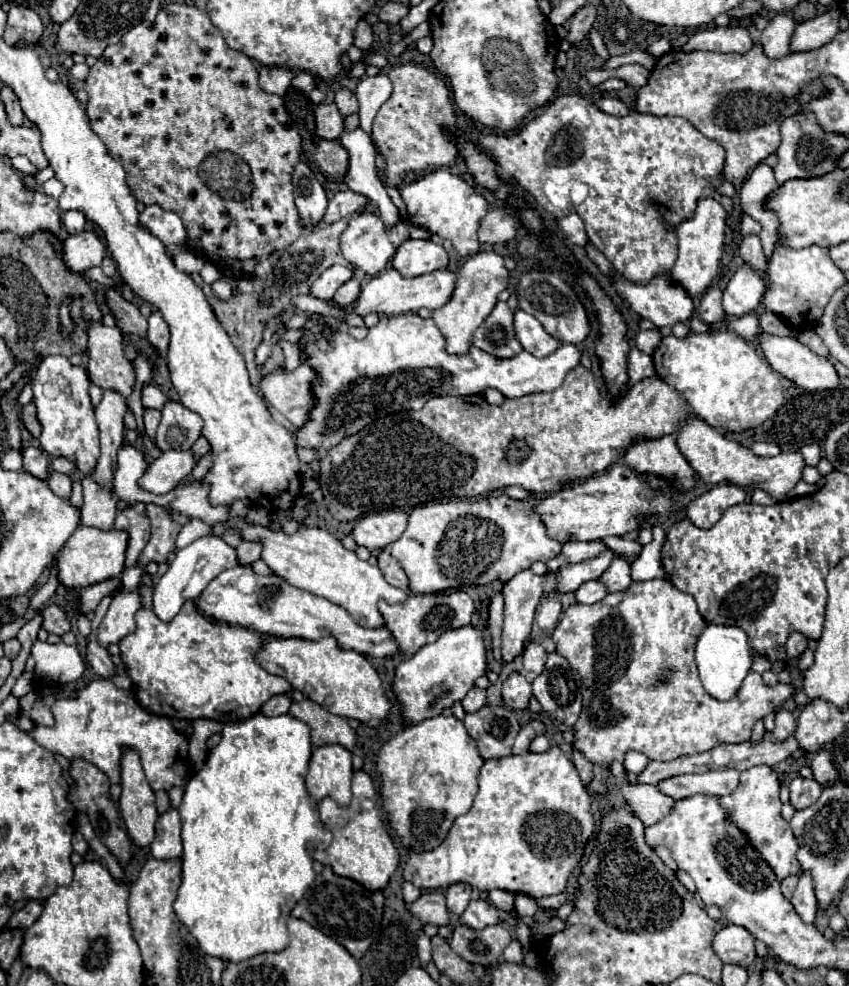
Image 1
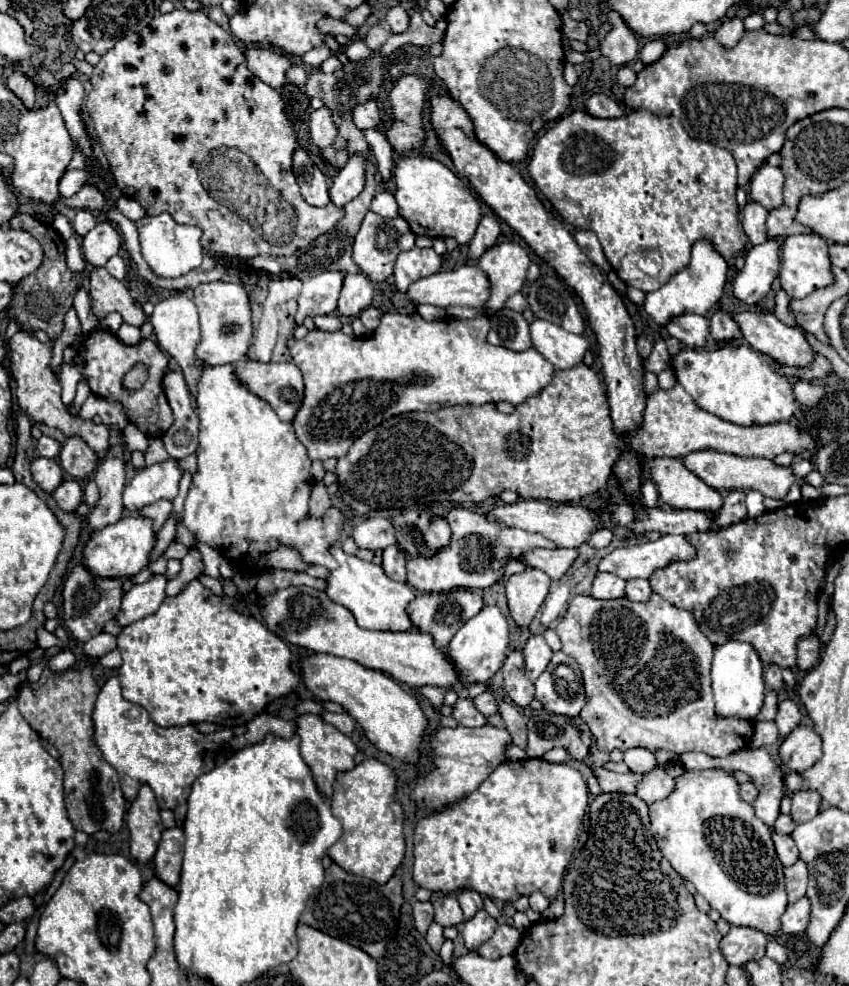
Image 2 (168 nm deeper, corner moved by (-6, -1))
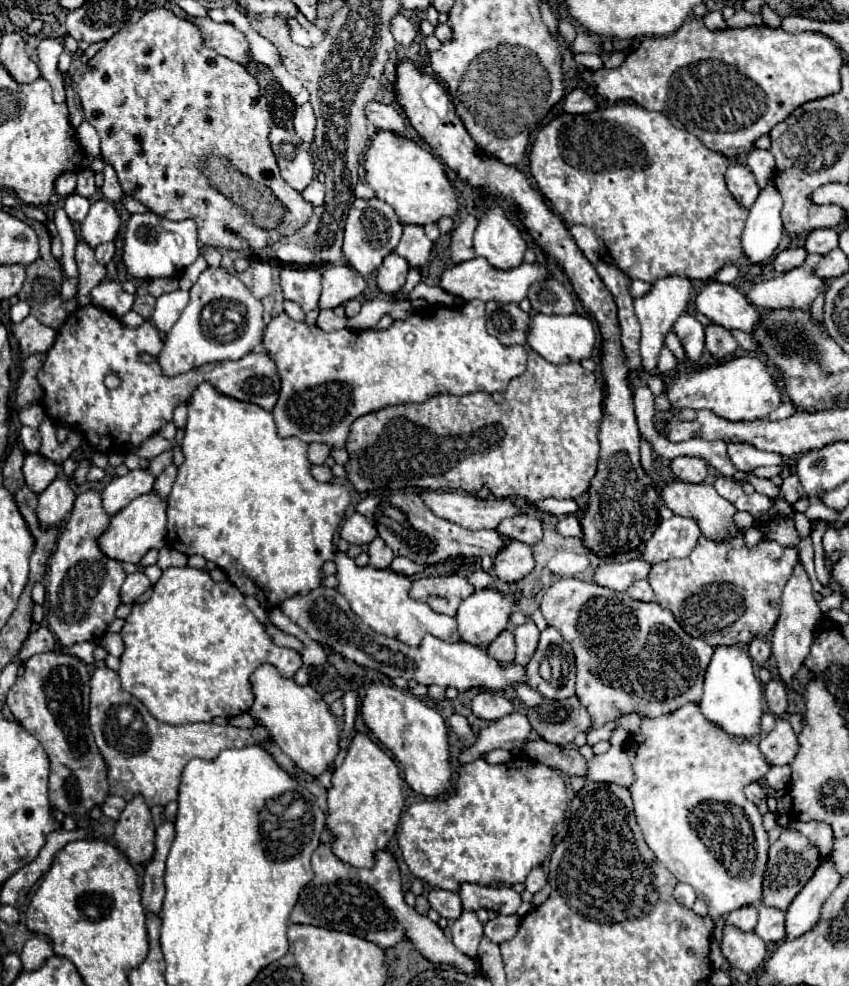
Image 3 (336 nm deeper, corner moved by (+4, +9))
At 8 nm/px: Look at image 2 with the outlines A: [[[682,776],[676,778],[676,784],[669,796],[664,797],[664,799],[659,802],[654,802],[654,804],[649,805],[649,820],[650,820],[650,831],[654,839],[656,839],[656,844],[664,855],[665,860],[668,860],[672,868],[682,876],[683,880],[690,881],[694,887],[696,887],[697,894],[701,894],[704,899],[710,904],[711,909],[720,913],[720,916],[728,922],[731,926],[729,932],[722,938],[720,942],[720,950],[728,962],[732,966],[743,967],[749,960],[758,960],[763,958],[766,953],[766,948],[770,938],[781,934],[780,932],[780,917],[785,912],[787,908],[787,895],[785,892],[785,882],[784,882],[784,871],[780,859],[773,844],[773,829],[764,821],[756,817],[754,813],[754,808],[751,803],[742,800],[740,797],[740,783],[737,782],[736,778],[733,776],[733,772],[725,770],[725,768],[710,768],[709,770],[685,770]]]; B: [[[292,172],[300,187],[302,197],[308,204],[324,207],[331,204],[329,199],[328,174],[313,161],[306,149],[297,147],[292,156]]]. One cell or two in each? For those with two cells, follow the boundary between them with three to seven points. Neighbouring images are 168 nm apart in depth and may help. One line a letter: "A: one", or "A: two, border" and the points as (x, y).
A: two, border (731, 927), (755, 927), (770, 937)
B: one

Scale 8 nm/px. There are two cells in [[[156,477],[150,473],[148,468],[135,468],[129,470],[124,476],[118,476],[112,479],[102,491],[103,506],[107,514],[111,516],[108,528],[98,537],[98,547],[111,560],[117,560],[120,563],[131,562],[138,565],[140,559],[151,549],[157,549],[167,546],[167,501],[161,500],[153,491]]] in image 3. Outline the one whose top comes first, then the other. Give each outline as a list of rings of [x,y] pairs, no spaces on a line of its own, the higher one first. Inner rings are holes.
[[[148,468],[129,470],[124,476],[112,479],[102,491],[103,506],[111,517],[134,501],[138,496],[153,491],[156,477]]]
[[[154,491],[138,496],[110,518],[108,528],[100,534],[97,542],[102,553],[111,560],[138,565],[149,550],[160,551],[167,546],[167,501],[161,500]]]

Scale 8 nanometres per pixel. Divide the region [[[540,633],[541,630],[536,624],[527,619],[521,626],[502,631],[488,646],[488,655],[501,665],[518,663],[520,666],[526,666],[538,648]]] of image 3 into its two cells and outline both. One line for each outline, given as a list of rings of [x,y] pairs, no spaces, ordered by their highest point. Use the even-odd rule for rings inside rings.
[[[528,620],[512,628],[515,637],[515,660],[514,663],[518,663],[520,666],[526,666],[530,661],[530,657],[534,655],[534,651],[538,648],[539,634],[541,630],[537,628],[536,624],[532,620]]]
[[[508,628],[501,632],[498,638],[488,646],[488,655],[501,665],[514,663],[515,660],[515,637],[512,628]]]

